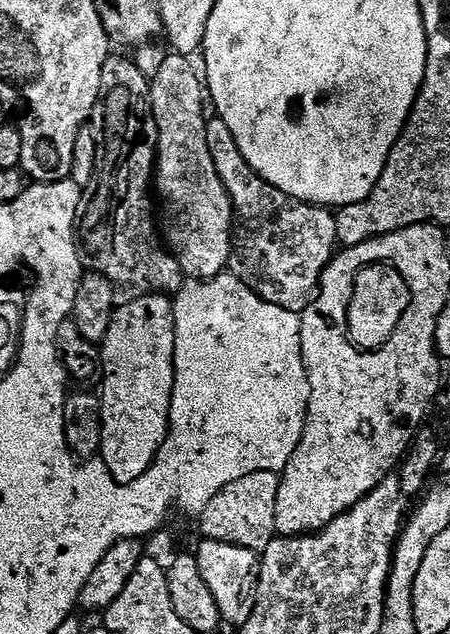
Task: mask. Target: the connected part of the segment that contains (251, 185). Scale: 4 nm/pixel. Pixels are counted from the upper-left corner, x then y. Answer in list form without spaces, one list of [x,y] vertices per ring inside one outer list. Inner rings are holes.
[[[218,116],[208,118],[206,148],[210,148],[214,168],[218,168],[218,176],[232,201],[234,233],[232,255],[228,261],[230,273],[242,280],[242,284],[249,286],[262,300],[278,304],[278,308],[303,312],[320,285],[320,277],[326,264],[338,250],[335,213],[322,206],[313,206],[311,202],[300,202],[296,198],[286,196],[262,176],[258,176],[258,172],[250,168],[246,156],[242,156],[242,148],[238,148],[234,132],[230,132],[230,127]]]

